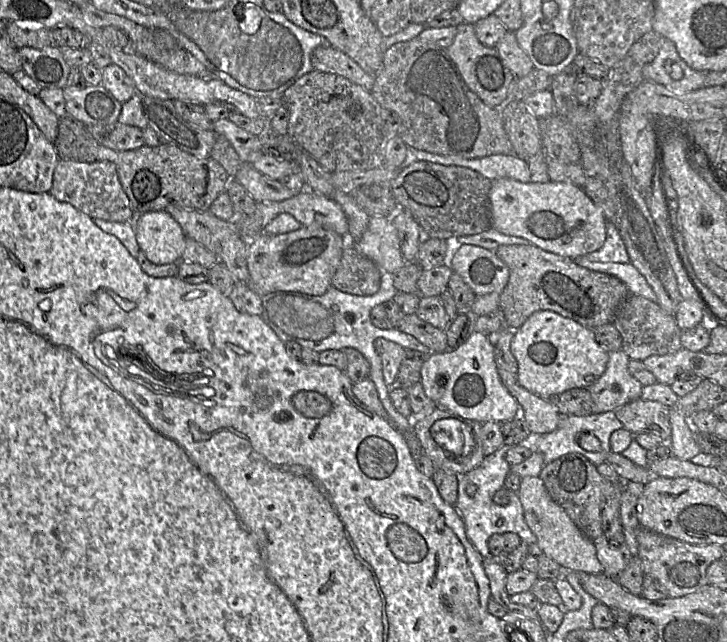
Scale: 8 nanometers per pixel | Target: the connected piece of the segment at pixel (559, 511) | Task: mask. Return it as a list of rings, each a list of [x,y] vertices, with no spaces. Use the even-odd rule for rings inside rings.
[[[539,477],[522,478],[517,495],[525,522],[535,535],[536,544],[543,554],[556,561],[565,571],[603,574],[603,566],[597,558],[594,542],[579,530],[567,513],[552,499]]]

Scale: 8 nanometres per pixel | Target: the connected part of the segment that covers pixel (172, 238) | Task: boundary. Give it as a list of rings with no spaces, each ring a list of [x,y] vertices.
[[[167,211],[142,213],[126,222],[134,223],[137,243],[150,262],[163,265],[182,260],[186,236]]]

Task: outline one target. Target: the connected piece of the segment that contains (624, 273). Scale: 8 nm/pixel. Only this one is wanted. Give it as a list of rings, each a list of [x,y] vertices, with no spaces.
[[[584,256],[573,261],[581,267],[592,271],[606,273],[621,279],[630,294],[645,297],[658,304],[658,298],[645,277],[631,263],[592,262]]]

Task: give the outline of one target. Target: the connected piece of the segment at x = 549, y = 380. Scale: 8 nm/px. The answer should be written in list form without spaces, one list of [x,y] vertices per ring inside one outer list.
[[[549,310],[529,316],[514,331],[510,347],[518,363],[518,383],[547,400],[572,388],[588,389],[604,373],[610,352],[596,341],[592,329]]]

